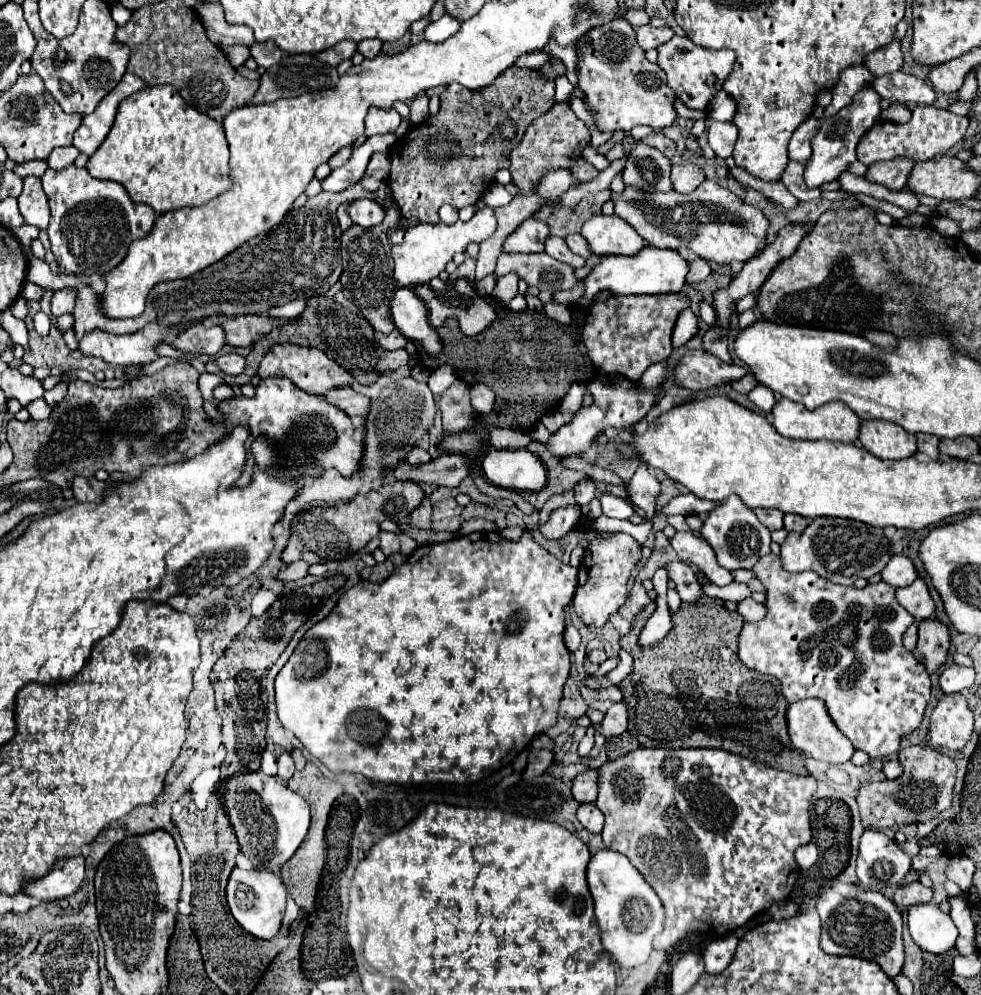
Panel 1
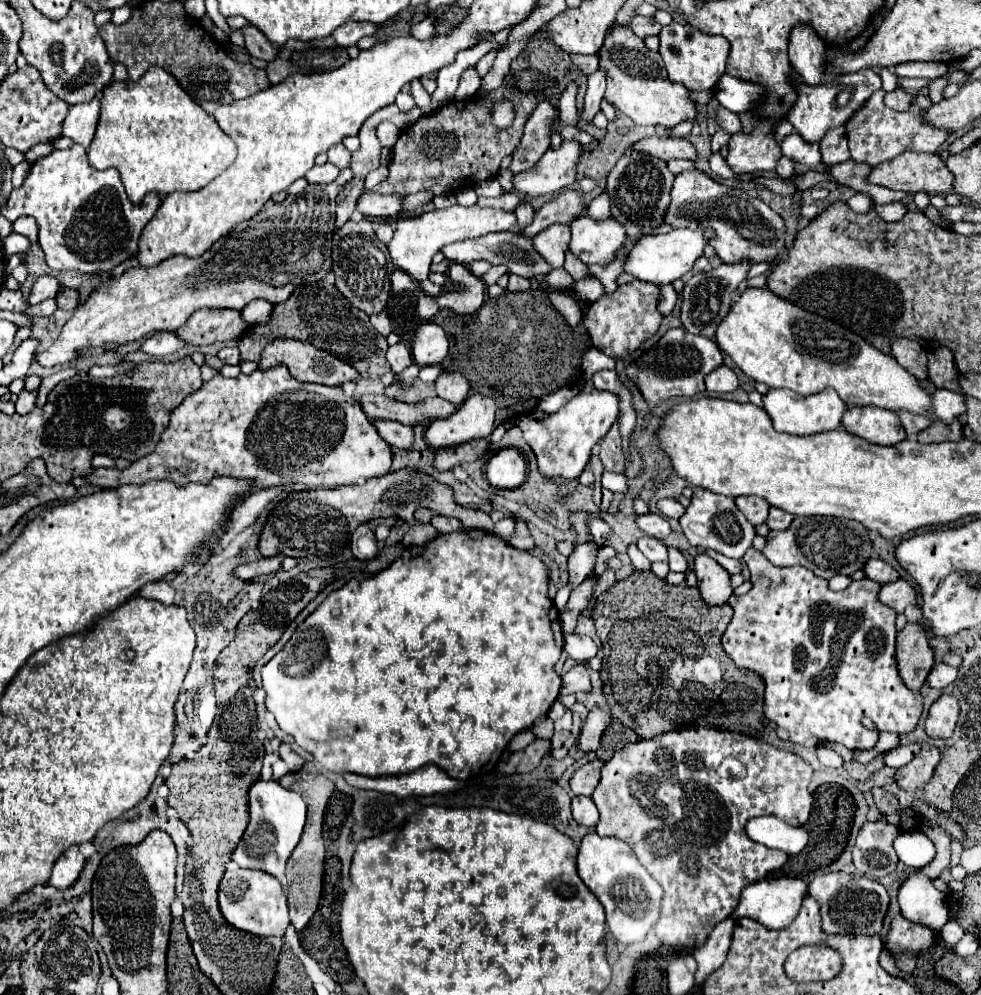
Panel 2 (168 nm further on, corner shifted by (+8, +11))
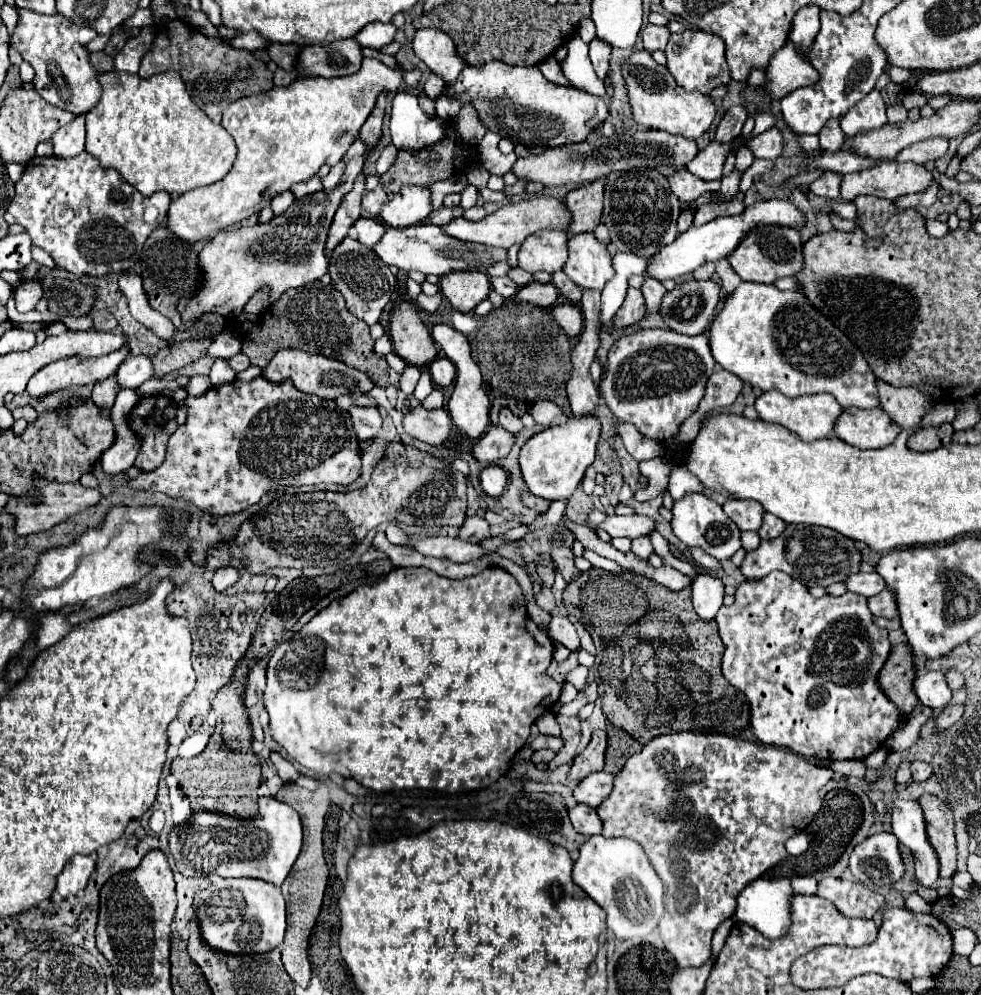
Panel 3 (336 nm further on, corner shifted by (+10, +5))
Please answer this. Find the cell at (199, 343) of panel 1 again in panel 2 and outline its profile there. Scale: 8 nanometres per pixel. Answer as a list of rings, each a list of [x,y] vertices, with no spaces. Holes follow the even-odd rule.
[[[158,332],[154,336],[150,336],[142,346],[140,350],[148,356],[154,356],[154,358],[164,358],[172,352],[176,352],[178,348],[182,348],[180,340],[176,340],[176,334],[174,332]]]

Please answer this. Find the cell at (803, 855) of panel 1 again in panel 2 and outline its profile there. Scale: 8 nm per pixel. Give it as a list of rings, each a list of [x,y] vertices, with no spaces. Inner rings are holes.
[[[762,816],[762,818],[748,820],[746,834],[756,842],[768,848],[778,848],[786,854],[798,854],[808,844],[808,832],[804,828],[788,826],[786,822],[774,816]]]

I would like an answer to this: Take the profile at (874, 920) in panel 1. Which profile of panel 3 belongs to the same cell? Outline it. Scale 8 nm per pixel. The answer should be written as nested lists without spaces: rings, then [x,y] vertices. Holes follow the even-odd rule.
[[[824,878],[818,882],[818,896],[830,900],[840,914],[848,918],[870,920],[878,908],[884,906],[884,896],[868,890],[866,886],[840,878]]]

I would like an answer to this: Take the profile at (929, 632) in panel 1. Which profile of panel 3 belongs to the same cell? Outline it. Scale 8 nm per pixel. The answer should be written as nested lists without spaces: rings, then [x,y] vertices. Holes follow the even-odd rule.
[[[906,642],[892,648],[884,668],[880,670],[878,682],[884,694],[896,704],[896,708],[908,716],[916,704],[918,696],[914,694],[914,678],[916,678],[916,664],[912,650]]]

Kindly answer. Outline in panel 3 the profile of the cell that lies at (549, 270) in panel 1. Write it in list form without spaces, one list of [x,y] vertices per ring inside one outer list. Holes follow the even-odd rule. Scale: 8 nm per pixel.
[[[416,224],[416,226],[408,226],[408,228],[388,228],[386,234],[382,236],[382,240],[374,246],[374,252],[388,266],[396,266],[406,272],[418,270],[422,274],[438,274],[438,276],[454,272],[454,270],[486,272],[492,264],[508,260],[508,254],[504,248],[460,242],[456,238],[442,234],[442,230],[432,224]]]

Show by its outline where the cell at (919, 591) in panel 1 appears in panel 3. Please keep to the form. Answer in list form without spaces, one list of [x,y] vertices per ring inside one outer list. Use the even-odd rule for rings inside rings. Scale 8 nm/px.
[[[888,590],[868,598],[868,608],[872,610],[874,616],[898,618],[898,602],[894,602],[894,594],[888,592]]]

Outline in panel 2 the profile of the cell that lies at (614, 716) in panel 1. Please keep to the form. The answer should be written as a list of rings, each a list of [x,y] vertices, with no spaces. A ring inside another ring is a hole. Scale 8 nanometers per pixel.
[[[592,708],[586,722],[584,722],[584,726],[582,726],[578,750],[584,752],[584,754],[596,752],[598,744],[600,744],[600,736],[606,730],[608,724],[610,724],[610,714],[600,710],[600,708]]]

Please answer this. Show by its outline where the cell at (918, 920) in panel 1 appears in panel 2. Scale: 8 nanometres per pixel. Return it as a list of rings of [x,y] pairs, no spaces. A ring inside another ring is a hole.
[[[920,872],[910,874],[908,880],[900,886],[898,902],[902,914],[908,920],[916,924],[928,924],[928,928],[934,932],[940,932],[948,922],[948,906],[944,894],[934,888],[932,878]]]

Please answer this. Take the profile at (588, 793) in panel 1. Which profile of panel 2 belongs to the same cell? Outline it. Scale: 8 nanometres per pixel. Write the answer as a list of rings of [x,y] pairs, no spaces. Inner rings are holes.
[[[592,760],[592,762],[584,764],[580,770],[576,770],[570,780],[572,792],[576,796],[592,796],[592,792],[596,790],[596,786],[600,782],[602,766],[604,766],[602,760]]]

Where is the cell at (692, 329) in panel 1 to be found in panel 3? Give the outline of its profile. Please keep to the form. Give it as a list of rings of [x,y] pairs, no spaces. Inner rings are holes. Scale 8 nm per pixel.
[[[646,278],[644,280],[644,286],[642,286],[642,294],[644,294],[644,298],[646,298],[646,312],[648,314],[658,314],[660,312],[660,302],[662,302],[662,298],[666,296],[666,288],[660,284],[660,282],[656,282],[656,280],[652,280],[652,278]]]

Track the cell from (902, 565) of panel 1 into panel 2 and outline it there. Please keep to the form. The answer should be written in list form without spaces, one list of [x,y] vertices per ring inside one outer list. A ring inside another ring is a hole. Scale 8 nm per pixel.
[[[870,558],[864,566],[864,574],[868,580],[874,580],[878,584],[888,584],[898,580],[898,572],[880,558]]]

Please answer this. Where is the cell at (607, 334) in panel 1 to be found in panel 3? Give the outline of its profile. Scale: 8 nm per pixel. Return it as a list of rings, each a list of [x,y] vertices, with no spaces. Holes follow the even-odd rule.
[[[628,288],[626,300],[624,300],[624,304],[618,308],[618,312],[614,314],[614,320],[612,320],[612,326],[608,328],[608,332],[624,330],[624,328],[628,328],[628,326],[634,326],[634,324],[638,324],[644,316],[646,316],[646,308],[644,308],[642,292],[636,290],[636,288]]]

